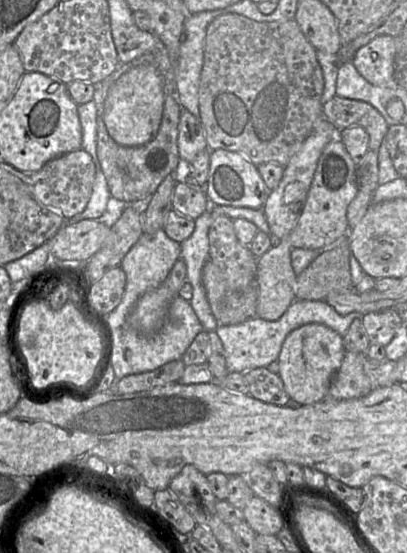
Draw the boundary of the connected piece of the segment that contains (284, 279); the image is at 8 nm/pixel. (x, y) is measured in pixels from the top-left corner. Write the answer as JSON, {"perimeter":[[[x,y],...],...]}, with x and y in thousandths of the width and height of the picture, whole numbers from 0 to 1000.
{"perimeter":[[[708,432],[673,443],[631,468],[631,571],[683,579],[727,542],[722,515],[730,494],[715,479],[722,447]]]}

